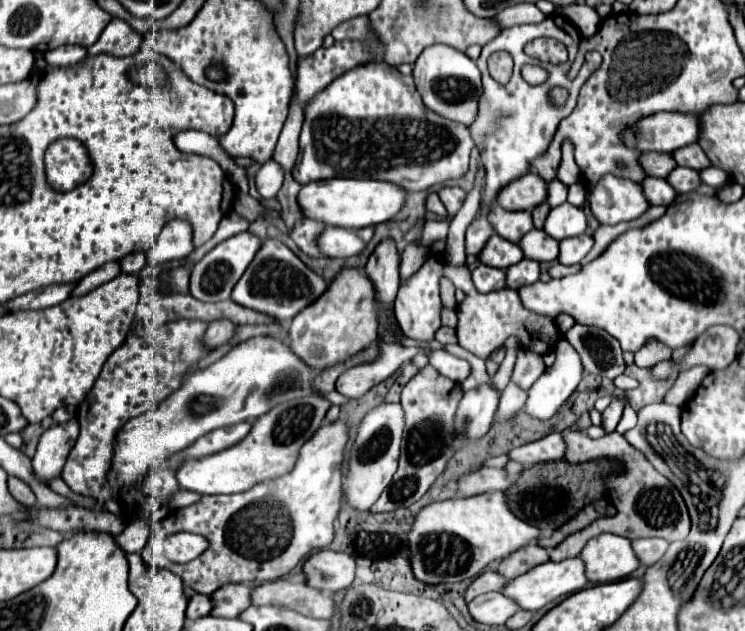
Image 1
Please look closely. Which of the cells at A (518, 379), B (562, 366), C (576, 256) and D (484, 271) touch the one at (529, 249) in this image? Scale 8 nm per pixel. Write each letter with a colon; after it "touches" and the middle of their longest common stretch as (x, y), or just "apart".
A: apart
B: apart
C: touches (558, 250)
D: apart

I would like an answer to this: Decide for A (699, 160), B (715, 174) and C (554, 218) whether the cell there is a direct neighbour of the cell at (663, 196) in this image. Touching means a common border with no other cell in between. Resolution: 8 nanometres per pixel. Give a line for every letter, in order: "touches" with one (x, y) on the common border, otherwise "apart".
A: apart
B: apart
C: apart

